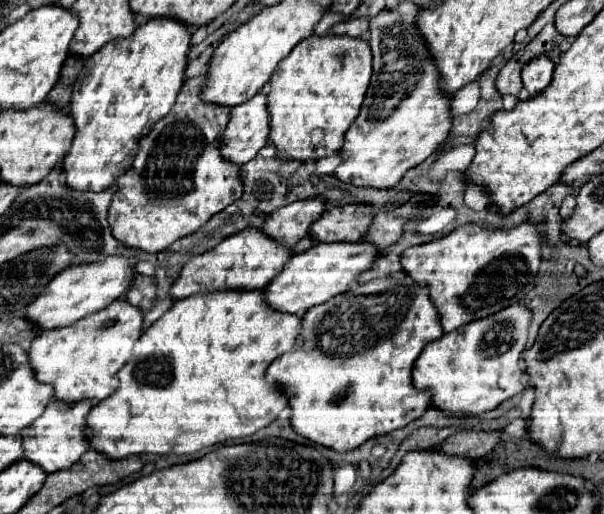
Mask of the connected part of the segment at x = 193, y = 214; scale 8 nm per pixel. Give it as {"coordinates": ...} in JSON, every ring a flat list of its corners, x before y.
{"coordinates":[[201,74,189,78,183,84,179,92,179,100,175,102,171,112,163,120,157,120,153,130,147,136,143,136,143,140,139,142,139,152,133,160,133,166,115,180,117,190,109,204,109,226,113,230,113,236,125,246,141,248,145,252,165,250,177,238,197,232,211,216,215,216,229,204,237,202,243,194,241,166,225,160,219,150,221,134,227,128,231,108,203,102,201,92,205,88,205,82,207,82,207,74]]}

